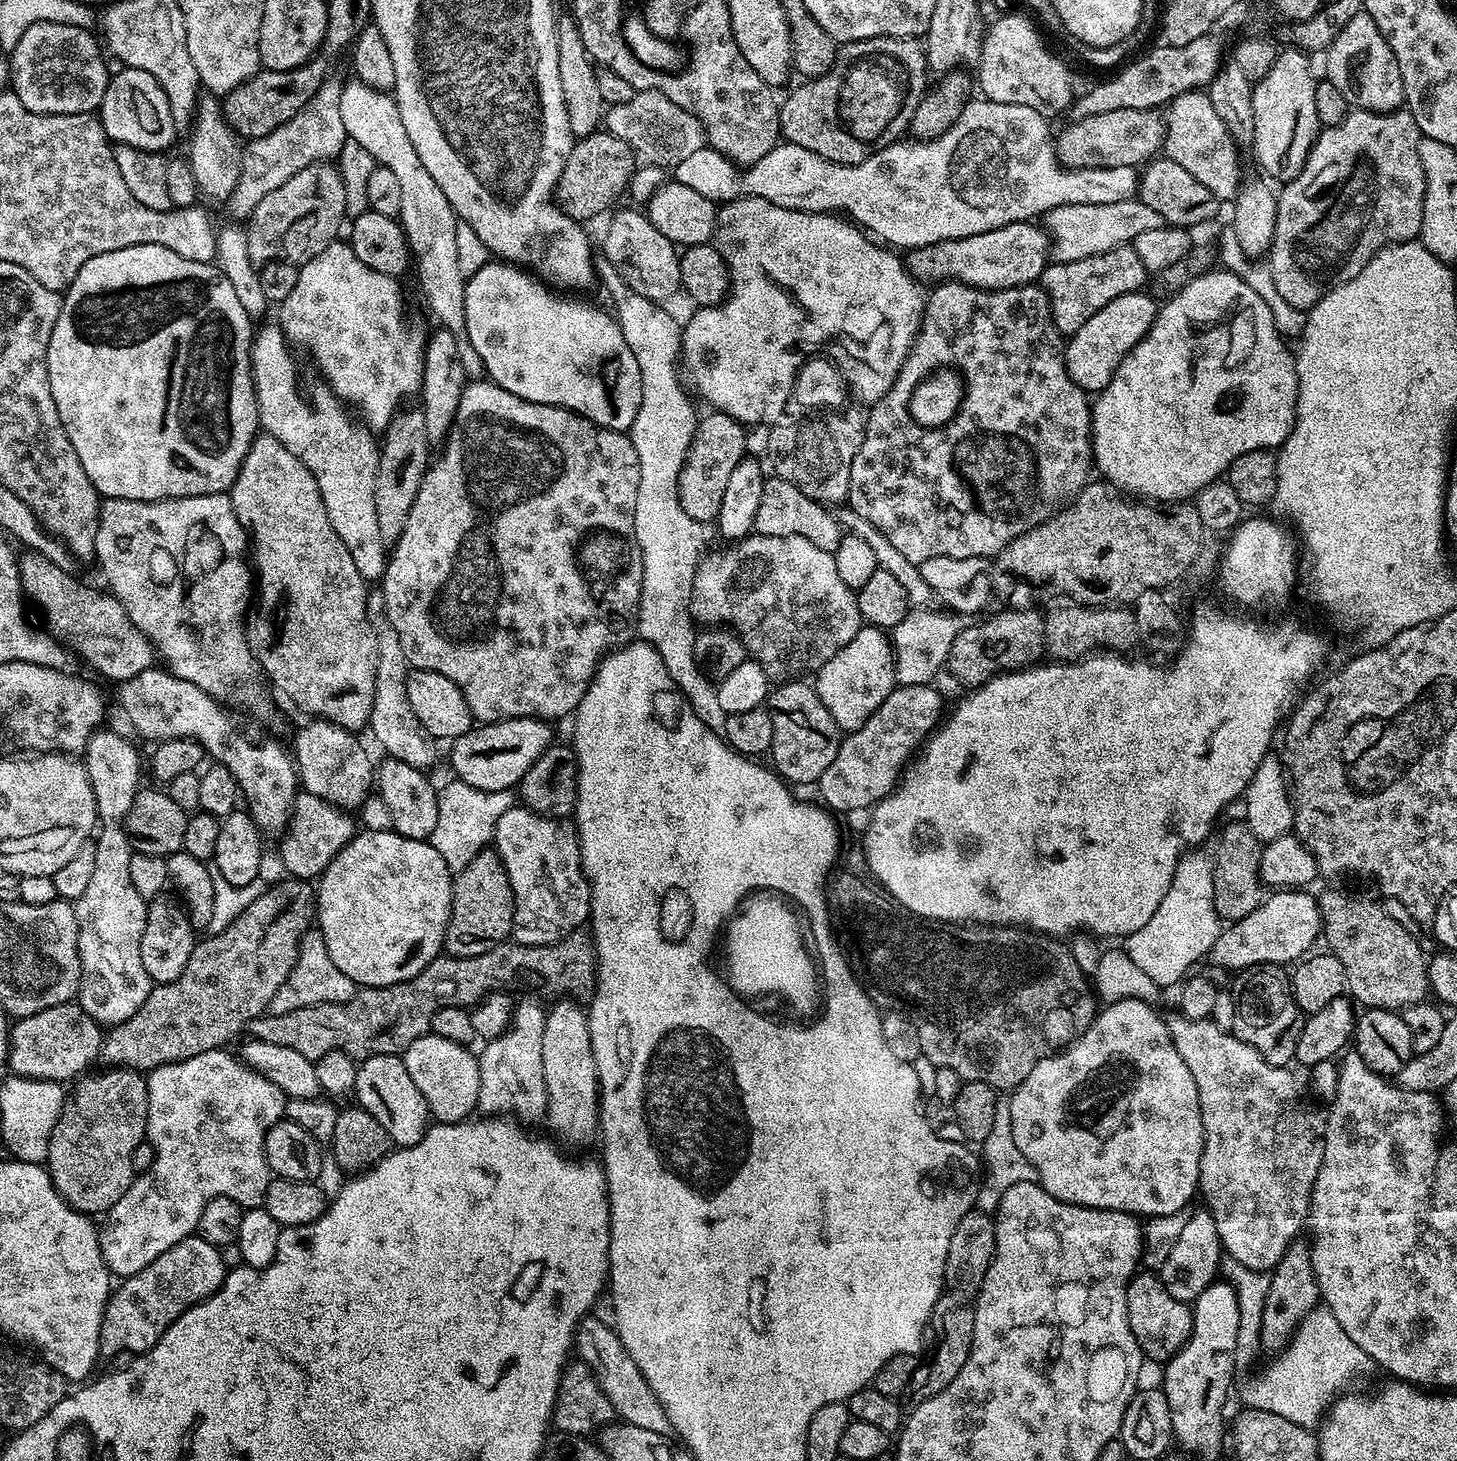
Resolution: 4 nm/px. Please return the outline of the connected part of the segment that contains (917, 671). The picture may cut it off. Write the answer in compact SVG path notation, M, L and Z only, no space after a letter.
M911 607L902 621L892 629L890 639L895 658L895 674L899 685L926 685L935 681L940 668L947 663L954 639L969 625L969 619L950 610Z

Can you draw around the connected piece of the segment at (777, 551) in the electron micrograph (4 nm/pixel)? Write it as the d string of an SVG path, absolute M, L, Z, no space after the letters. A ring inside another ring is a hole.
M749 534L743 540L729 543L724 547L728 548L714 553L713 556L705 555L696 567L692 586L692 614L695 623L700 626L727 626L735 632L744 644L745 650L748 651L749 657L762 666L769 681L787 682L793 678L803 677L805 675L803 672L815 673L826 662L830 662L830 658L834 658L834 654L838 654L838 650L842 650L842 646L846 646L846 642L850 642L850 638L854 638L854 634L858 634L862 621L856 601L856 592L850 586L846 586L846 582L842 582L842 577L838 574L838 566L834 566L831 552L820 550L806 538L798 536L768 537L759 534Z

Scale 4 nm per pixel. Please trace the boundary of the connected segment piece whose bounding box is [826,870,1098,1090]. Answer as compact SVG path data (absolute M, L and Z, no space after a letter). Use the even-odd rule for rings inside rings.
M852 870L847 871L837 871L827 881L826 895L828 897L830 922L835 933L840 937L849 967L853 973L858 974L858 980L863 991L867 992L869 1001L877 1009L892 1008L896 1003L900 1003L901 1010L906 1015L912 1016L912 1024L916 1027L916 1040L920 1043L920 1052L932 1063L931 1067L933 1069L949 1068L954 1070L954 1074L960 1076L961 1081L977 1080L978 1082L986 1082L990 1087L997 1090L1003 1090L1003 1088L1014 1090L1026 1078L1026 1074L1030 1074L1030 1070L1034 1070L1037 1062L1042 1058L1053 1055L1057 1050L1067 1048L1091 1024L1098 1008L1097 1005L1092 1005L1093 997L1091 995L1089 995L1090 997L1079 996L1079 992L1084 988L1086 975L1078 968L1067 943L1015 926L977 926L974 924L950 924L925 920L909 912L907 908L901 908L899 904L889 899L875 883L869 882L867 884L860 877L860 874Z

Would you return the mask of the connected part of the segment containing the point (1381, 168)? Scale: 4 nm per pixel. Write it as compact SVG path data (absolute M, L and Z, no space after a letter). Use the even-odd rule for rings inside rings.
M1352 110L1342 122L1324 128L1317 135L1300 172L1281 187L1284 189L1279 189L1274 238L1266 256L1274 284L1291 306L1312 308L1329 288L1354 278L1374 254L1389 244L1412 242L1419 237L1426 190L1422 158L1418 154L1421 139L1419 126L1406 110Z

